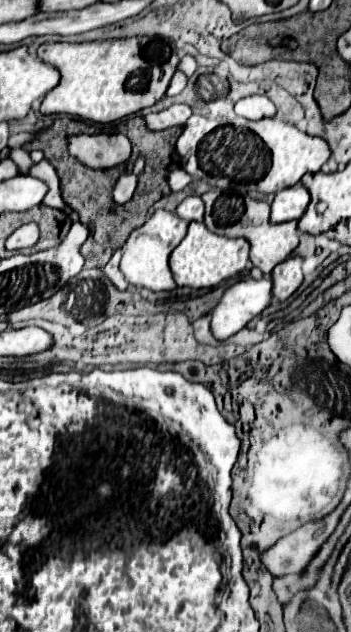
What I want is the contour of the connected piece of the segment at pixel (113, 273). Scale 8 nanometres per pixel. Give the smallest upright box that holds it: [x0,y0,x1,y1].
[103,250,129,290]

